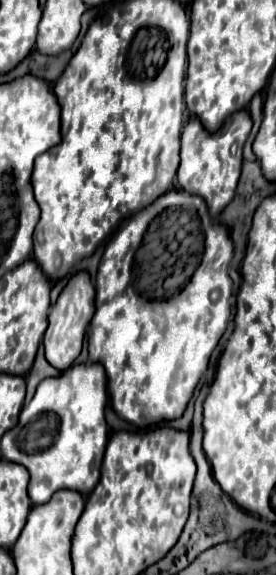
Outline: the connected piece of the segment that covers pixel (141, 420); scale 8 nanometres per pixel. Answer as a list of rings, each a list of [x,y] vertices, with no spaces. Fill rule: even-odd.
[[[171,189],[125,221],[109,241],[97,271],[95,315],[87,329],[89,359],[101,363],[107,371],[115,413],[139,427],[147,427],[183,415],[213,349],[225,333],[232,314],[233,282],[227,275],[227,265],[233,257],[233,243],[229,231],[209,217],[205,201],[185,191]],[[167,207],[197,209],[205,231],[205,253],[183,291],[166,300],[148,300],[130,291],[131,265],[151,219]]]

